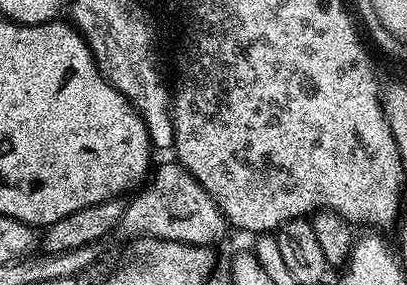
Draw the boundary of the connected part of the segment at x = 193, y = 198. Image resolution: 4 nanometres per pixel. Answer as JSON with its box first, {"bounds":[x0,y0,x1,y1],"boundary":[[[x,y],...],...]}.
{"bounds":[120,162,229,246],"boundary":[[[178,162],[163,164],[152,172],[145,189],[124,208],[120,230],[135,237],[148,235],[156,240],[183,242],[187,245],[212,246],[229,229],[229,223],[193,175]]]}

